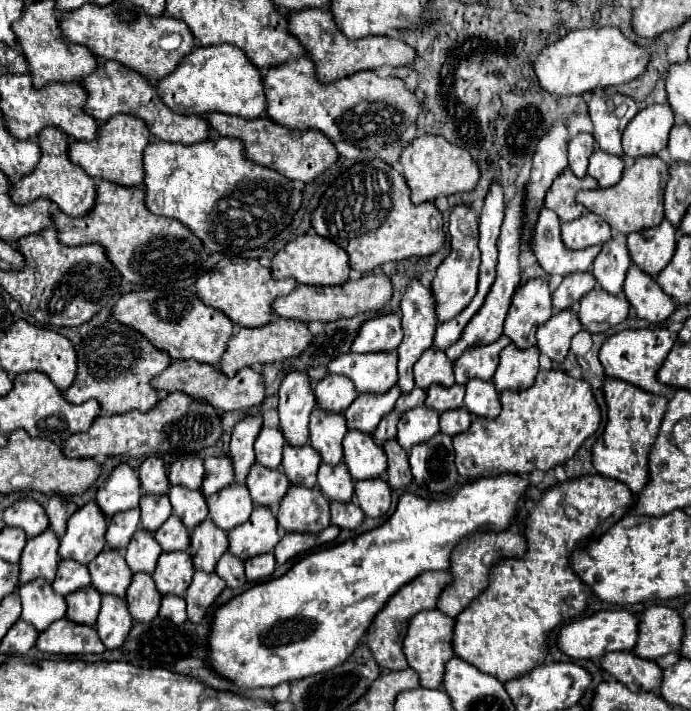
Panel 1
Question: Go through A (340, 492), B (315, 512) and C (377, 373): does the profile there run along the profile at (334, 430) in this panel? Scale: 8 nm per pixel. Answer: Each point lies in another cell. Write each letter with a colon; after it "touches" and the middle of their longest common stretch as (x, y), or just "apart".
A: touches (331, 465)
B: apart
C: apart

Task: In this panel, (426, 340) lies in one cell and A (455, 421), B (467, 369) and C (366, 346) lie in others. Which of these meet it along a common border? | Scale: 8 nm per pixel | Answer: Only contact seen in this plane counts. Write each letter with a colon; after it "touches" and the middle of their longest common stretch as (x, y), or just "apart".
A: apart
B: apart
C: touches (401, 329)

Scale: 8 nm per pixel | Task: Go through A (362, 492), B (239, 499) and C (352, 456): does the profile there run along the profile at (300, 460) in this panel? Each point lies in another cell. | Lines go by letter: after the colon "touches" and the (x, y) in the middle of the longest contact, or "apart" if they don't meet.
A: apart
B: apart
C: apart

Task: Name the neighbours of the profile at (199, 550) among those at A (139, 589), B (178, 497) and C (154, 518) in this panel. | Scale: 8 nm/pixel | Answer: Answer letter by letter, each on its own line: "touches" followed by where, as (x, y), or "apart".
A: apart
B: touches (199, 524)
C: apart

